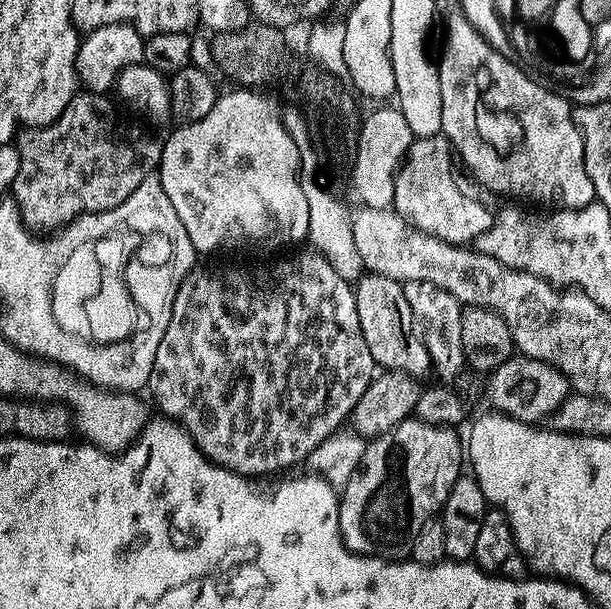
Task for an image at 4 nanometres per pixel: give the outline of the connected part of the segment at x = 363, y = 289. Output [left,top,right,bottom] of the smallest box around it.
[353,272,430,379]

